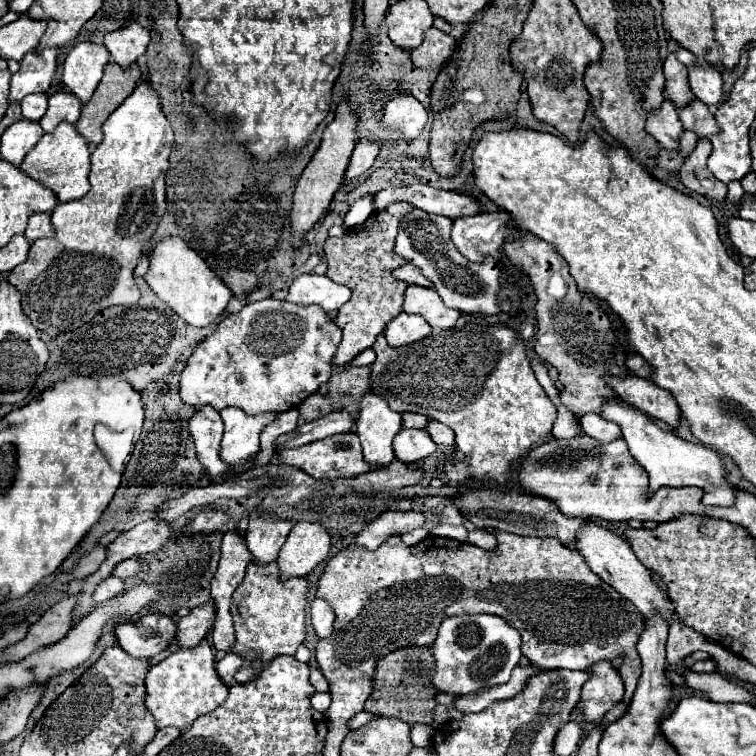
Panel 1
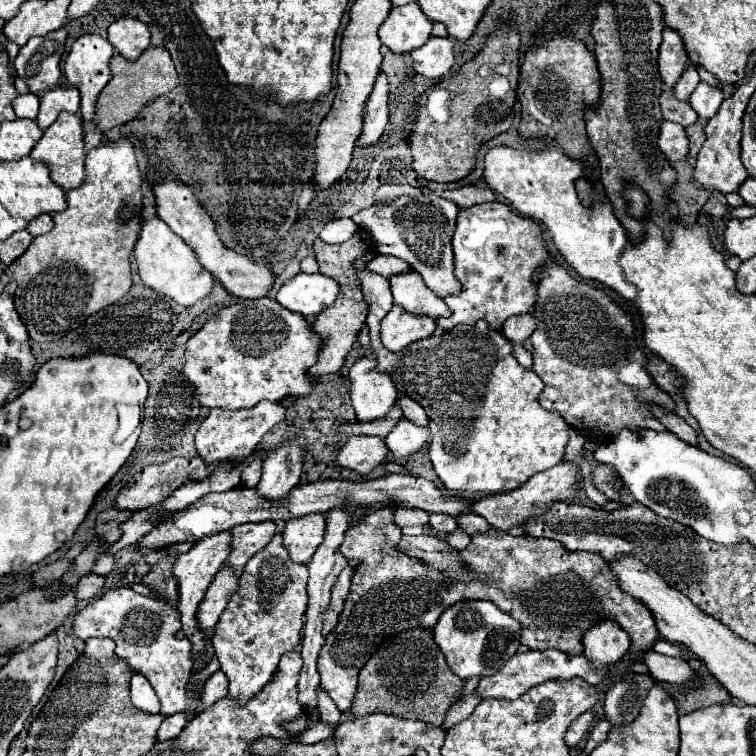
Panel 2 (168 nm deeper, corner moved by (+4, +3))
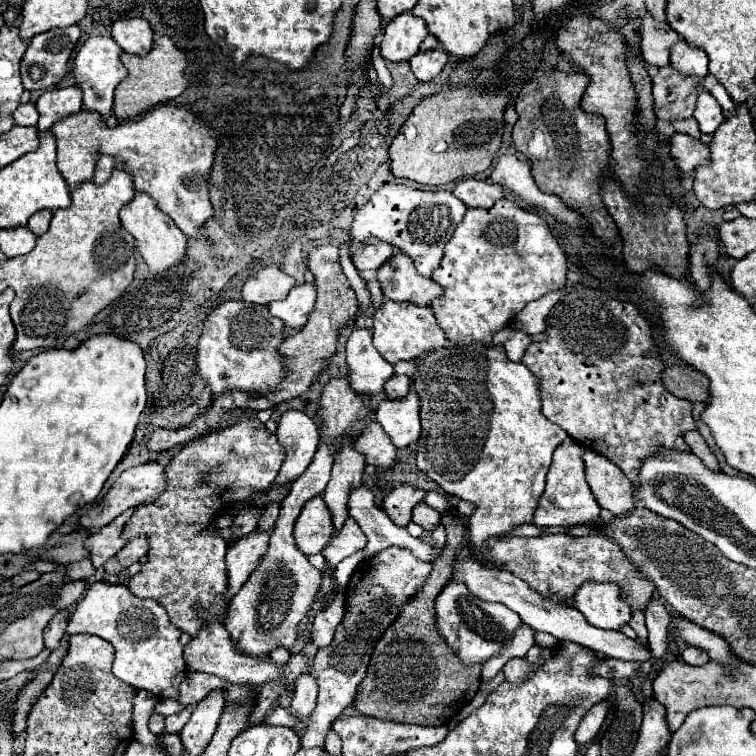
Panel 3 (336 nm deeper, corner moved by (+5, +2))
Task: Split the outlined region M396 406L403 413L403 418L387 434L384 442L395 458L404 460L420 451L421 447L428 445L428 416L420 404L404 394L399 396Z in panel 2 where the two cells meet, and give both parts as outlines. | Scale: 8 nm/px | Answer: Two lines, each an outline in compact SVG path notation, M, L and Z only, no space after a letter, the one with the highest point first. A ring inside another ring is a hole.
M401 394L398 401L396 401L396 406L400 408L403 417L407 417L416 426L428 427L428 416L425 410L415 400L409 398L409 396Z
M403 417L396 426L387 434L384 442L387 448L400 460L416 454L421 447L428 445L430 433L428 427L416 426L414 422Z

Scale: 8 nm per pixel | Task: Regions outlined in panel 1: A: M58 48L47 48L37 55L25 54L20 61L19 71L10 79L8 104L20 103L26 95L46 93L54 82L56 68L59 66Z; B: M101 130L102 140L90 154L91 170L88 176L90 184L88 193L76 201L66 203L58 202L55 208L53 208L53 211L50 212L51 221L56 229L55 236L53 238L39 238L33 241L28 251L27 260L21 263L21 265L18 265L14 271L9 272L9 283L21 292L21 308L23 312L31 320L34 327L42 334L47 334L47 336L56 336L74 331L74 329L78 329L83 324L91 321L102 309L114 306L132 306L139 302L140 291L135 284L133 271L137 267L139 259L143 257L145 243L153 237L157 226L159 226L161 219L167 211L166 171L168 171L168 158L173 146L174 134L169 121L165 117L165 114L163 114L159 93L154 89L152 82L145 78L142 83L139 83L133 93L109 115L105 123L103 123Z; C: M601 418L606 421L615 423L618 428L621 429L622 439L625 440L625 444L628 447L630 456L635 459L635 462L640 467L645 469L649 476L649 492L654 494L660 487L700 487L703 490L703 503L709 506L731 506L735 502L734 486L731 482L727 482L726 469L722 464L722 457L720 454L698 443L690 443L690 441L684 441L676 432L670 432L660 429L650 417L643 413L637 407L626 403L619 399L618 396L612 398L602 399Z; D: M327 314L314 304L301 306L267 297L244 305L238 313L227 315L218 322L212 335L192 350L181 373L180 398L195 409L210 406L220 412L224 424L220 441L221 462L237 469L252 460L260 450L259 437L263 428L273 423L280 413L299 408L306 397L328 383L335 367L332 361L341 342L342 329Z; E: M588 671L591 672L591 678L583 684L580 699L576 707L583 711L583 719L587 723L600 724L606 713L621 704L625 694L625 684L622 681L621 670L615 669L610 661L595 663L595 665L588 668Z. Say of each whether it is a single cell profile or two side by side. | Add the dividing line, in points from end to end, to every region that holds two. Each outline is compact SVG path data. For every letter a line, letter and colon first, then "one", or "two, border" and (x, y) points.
A: one
B: one
C: one
D: two, border (219, 411), (225, 406), (232, 405), (251, 415), (265, 411), (279, 413)
E: one

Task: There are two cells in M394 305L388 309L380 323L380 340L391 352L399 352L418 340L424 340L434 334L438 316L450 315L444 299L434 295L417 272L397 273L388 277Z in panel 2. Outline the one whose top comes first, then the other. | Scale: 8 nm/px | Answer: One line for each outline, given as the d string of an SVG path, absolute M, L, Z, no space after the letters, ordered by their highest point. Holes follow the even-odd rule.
M417 272L394 274L388 277L388 282L394 305L401 306L412 314L430 316L433 319L450 315L444 299L434 295Z
M393 305L380 323L380 340L391 352L399 352L434 334L435 319L419 316Z

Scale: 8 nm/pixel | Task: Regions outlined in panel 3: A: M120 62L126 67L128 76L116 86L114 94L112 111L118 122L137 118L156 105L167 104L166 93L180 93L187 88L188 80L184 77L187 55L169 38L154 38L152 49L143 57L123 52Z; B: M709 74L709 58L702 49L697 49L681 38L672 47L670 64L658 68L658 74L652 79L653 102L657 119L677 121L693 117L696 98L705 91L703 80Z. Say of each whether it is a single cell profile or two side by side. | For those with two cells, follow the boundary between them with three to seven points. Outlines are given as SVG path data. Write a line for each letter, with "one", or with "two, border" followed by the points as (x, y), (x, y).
A: one
B: two, border (670, 63), (685, 76), (697, 76), (702, 80)

